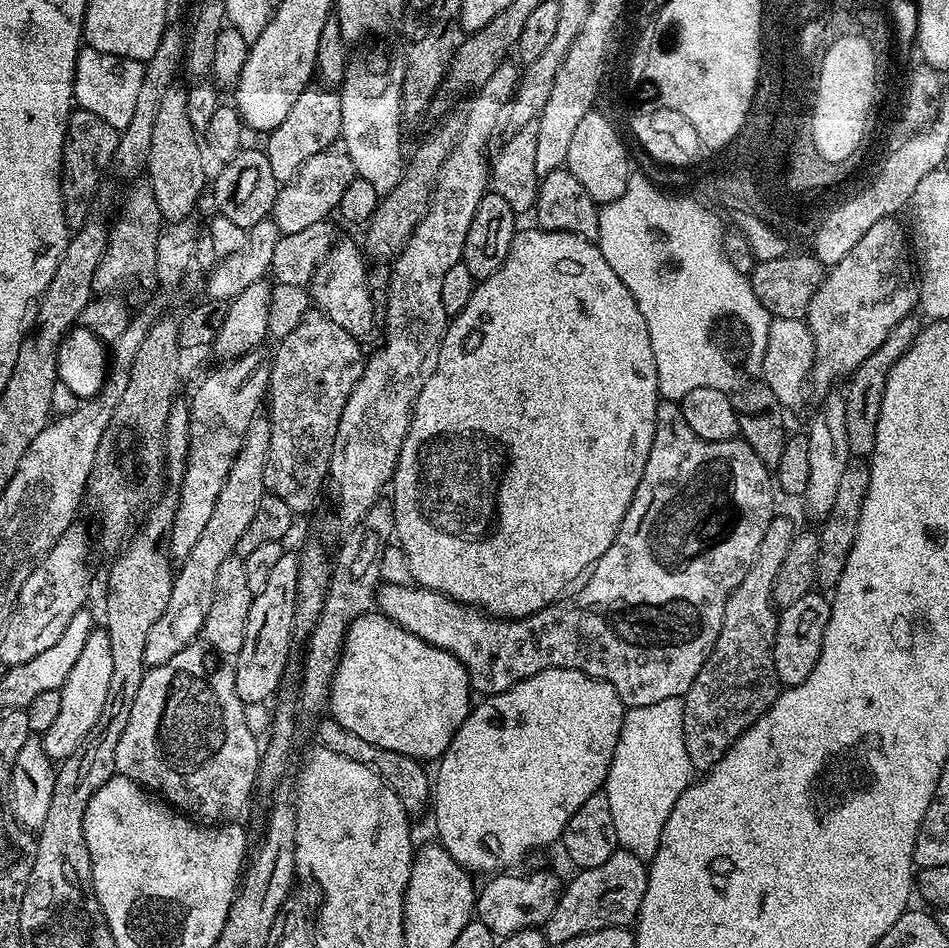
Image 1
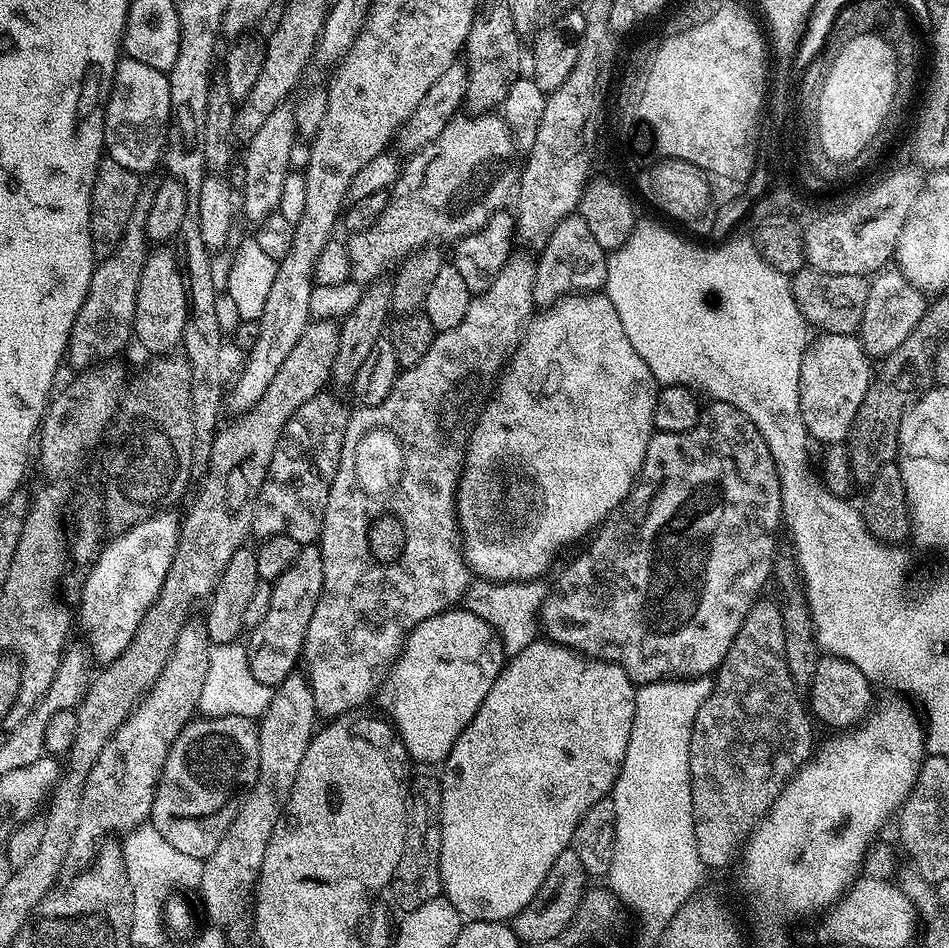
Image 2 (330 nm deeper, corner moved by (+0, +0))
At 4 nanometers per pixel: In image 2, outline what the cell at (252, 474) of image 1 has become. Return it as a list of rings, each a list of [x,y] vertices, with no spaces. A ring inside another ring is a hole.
[[[207,623],[185,624],[182,634],[178,636],[178,642],[174,642],[174,650],[158,682],[154,682],[154,686],[144,695],[144,699],[132,711],[130,718],[126,718],[126,722],[122,722],[122,726],[118,726],[115,734],[108,739],[106,746],[102,746],[102,754],[98,754],[98,762],[90,766],[90,774],[82,790],[82,810],[78,810],[78,826],[74,829],[74,838],[70,838],[70,854],[66,854],[64,863],[69,873],[83,873],[96,860],[101,845],[112,838],[115,832],[127,834],[151,817],[156,787],[160,785],[160,775],[164,773],[170,746],[174,738],[178,738],[181,730],[188,725],[189,720],[197,715],[202,686],[206,681],[209,647]]]

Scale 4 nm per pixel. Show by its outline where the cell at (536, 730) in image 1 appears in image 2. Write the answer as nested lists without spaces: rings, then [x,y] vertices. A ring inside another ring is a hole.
[[[537,638],[533,644],[526,646],[526,650],[522,650],[519,654],[511,657],[511,659],[505,663],[504,668],[498,674],[498,678],[494,682],[494,686],[490,686],[490,694],[486,694],[486,698],[482,698],[482,706],[478,706],[478,714],[474,714],[474,718],[468,723],[466,730],[462,730],[458,742],[454,742],[450,754],[444,759],[442,765],[442,771],[444,771],[444,773],[439,773],[438,776],[440,789],[442,790],[442,810],[440,811],[440,882],[443,895],[456,907],[465,921],[498,920],[501,922],[508,922],[517,916],[519,912],[528,905],[530,898],[534,898],[534,894],[538,894],[538,886],[542,886],[546,874],[550,874],[550,866],[554,866],[554,862],[558,862],[558,854],[565,852],[571,845],[572,839],[574,838],[574,830],[578,826],[582,814],[586,814],[586,810],[590,810],[590,806],[594,806],[594,802],[609,799],[612,789],[616,786],[616,779],[620,777],[620,767],[626,758],[626,746],[630,742],[630,730],[634,726],[636,689],[637,685],[628,677],[626,670],[622,670],[618,665],[610,663],[609,660],[593,660],[589,657],[582,656],[574,649],[568,648],[564,644],[556,644],[547,638]]]

